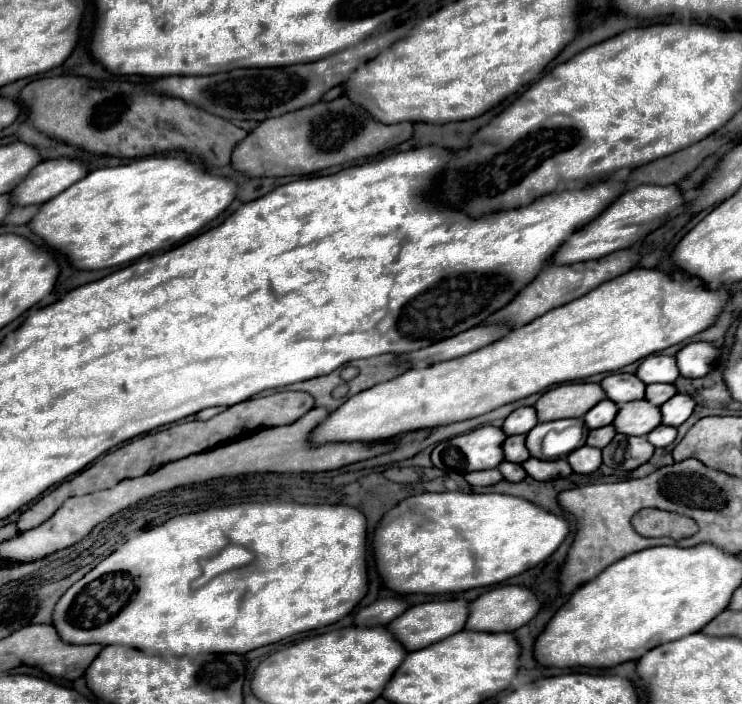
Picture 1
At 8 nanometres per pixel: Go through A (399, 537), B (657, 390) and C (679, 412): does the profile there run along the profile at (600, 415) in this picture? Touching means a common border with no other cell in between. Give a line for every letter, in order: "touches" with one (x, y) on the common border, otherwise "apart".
A: apart
B: apart
C: apart

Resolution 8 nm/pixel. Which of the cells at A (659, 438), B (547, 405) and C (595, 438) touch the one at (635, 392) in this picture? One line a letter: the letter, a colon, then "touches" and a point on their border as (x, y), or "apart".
A: apart
B: touches (603, 390)
C: apart

